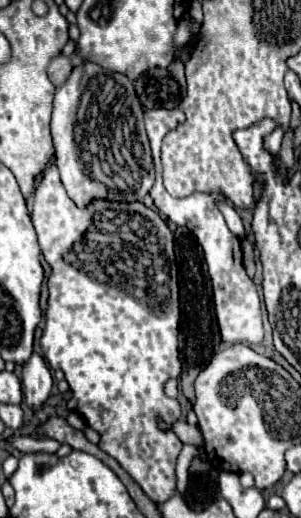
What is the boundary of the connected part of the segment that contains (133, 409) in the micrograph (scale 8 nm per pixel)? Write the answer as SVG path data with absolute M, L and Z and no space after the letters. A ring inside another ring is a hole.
M50 162L38 184L36 184L36 190L34 190L34 198L32 198L32 222L36 226L36 232L38 232L38 242L40 242L40 248L42 248L42 254L46 258L46 262L52 266L52 276L48 278L48 290L50 290L50 296L48 296L48 310L46 310L46 326L44 326L44 334L42 334L42 340L40 340L40 346L42 346L42 354L48 362L48 366L52 370L62 370L68 384L70 384L70 390L72 390L72 398L68 402L68 410L72 412L78 412L84 416L84 420L88 422L90 428L94 428L96 432L100 432L100 448L110 454L112 458L116 458L120 462L120 466L140 484L140 488L148 494L150 500L154 502L164 502L168 500L174 490L176 490L176 474L174 474L174 466L176 466L176 456L182 448L182 442L178 440L178 436L168 430L168 432L162 432L158 428L158 422L156 418L162 416L166 424L174 424L178 418L180 418L180 404L178 400L172 400L164 394L164 384L170 380L170 378L178 378L180 372L182 372L182 364L180 364L180 358L178 358L178 320L180 320L180 304L178 304L178 268L176 268L176 258L174 258L174 234L172 230L168 228L168 224L160 218L160 214L152 208L146 208L142 202L114 202L114 200L102 200L102 198L96 198L92 200L86 208L80 208L76 206L70 196L66 194L66 188L62 186L60 182L60 176L58 176L58 168L54 162ZM96 216L104 216L104 228L102 224L98 226L98 218Z

